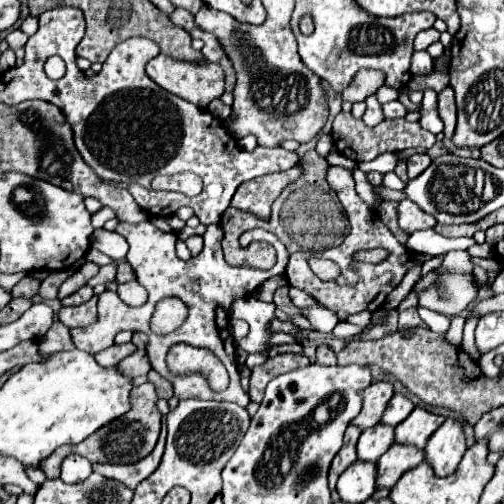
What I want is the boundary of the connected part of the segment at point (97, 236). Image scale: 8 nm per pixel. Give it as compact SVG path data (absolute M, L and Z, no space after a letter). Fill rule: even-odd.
M94 230L92 234L92 248L104 252L106 256L110 256L114 262L122 262L126 258L126 252L128 252L129 245L120 234L116 234L115 231Z

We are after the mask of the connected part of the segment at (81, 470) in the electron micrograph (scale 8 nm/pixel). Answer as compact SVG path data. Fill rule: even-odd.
M72 454L64 458L60 480L64 480L66 484L76 484L76 482L86 480L90 474L92 474L92 464L84 456Z

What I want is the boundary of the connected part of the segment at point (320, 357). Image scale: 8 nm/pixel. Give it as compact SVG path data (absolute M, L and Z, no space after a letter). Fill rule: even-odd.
M320 344L320 346L316 348L316 362L318 362L318 364L326 364L326 366L334 366L334 364L336 364L336 354L332 352L330 346Z

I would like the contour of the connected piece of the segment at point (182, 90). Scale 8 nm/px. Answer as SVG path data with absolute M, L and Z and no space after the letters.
M158 54L154 60L148 62L146 74L164 90L196 104L196 106L208 106L212 100L216 100L220 94L225 92L225 74L222 68L211 62L182 62L182 60L172 60L170 56Z

